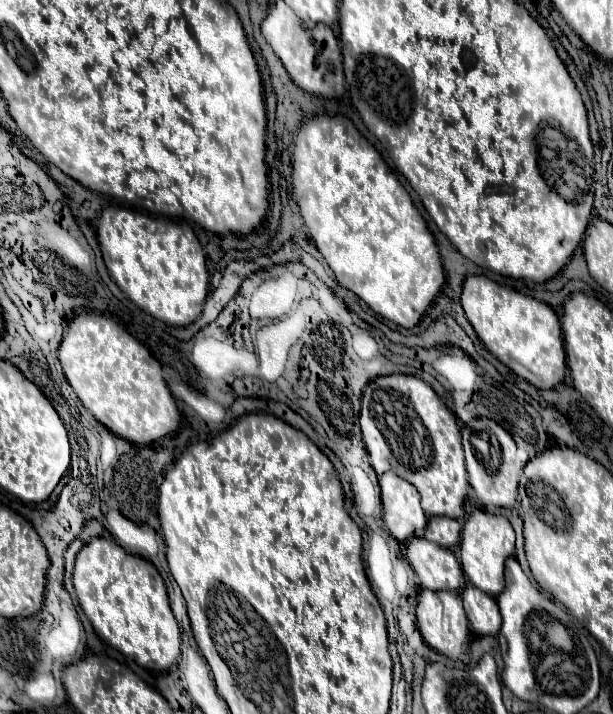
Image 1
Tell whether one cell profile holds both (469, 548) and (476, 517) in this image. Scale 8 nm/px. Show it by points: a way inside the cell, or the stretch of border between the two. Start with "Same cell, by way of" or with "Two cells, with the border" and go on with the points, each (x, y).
Same cell, by way of (467, 533)

